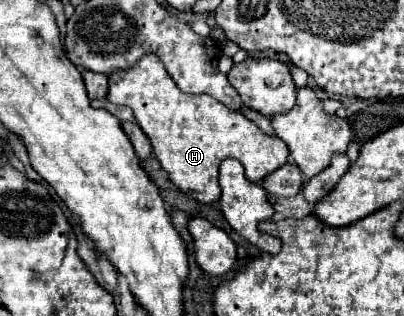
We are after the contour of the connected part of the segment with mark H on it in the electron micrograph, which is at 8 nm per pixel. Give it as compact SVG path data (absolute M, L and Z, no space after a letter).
M153 53L145 55L131 69L109 75L107 99L115 105L133 109L139 127L151 139L153 153L169 173L169 179L183 193L205 205L219 201L221 187L217 171L223 159L239 159L245 167L247 179L253 183L261 183L289 159L289 147L279 137L265 135L241 111L231 111L207 95L193 97L179 91L171 75L167 75L161 59Z

